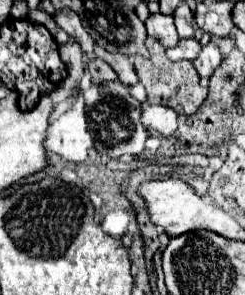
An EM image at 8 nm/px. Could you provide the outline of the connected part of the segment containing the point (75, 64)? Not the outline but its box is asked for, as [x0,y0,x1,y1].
[59,37,83,85]

